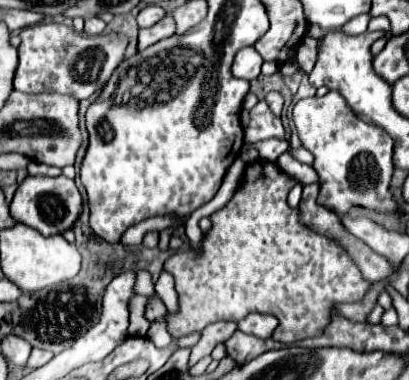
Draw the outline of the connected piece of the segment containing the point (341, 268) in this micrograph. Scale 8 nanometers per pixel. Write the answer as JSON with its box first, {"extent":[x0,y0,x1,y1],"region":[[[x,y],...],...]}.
{"extent":[165,160,371,344],"region":[[[255,160],[247,164],[231,202],[211,214],[213,228],[203,236],[203,254],[193,256],[193,252],[183,252],[165,262],[165,270],[175,276],[175,290],[179,294],[179,312],[167,316],[171,336],[189,336],[193,332],[203,332],[203,328],[213,322],[239,322],[247,314],[259,312],[273,314],[279,320],[279,330],[283,330],[283,340],[279,342],[295,344],[323,334],[331,322],[331,310],[335,304],[355,304],[365,298],[371,282],[361,276],[351,254],[343,250],[335,238],[327,238],[309,226],[303,226],[301,212],[287,204],[287,192],[295,184],[297,181],[287,178],[275,162]]]}

